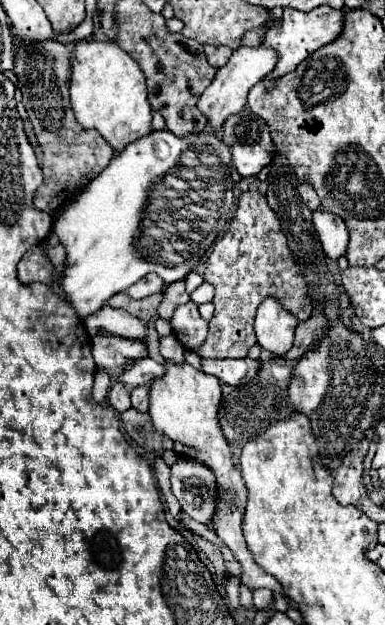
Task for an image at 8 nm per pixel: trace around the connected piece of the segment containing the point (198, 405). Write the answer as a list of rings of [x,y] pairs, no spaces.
[[[165,364],[165,368],[167,368],[165,376],[161,380],[155,380],[151,384],[151,390],[149,390],[149,396],[151,396],[149,414],[153,418],[155,428],[163,436],[171,438],[173,442],[179,442],[179,444],[175,444],[175,452],[181,450],[179,456],[189,456],[189,458],[205,464],[215,474],[217,492],[219,492],[221,502],[217,502],[215,516],[211,518],[209,528],[215,530],[219,540],[239,560],[241,584],[245,584],[251,590],[269,588],[273,592],[281,592],[279,582],[253,562],[251,552],[247,550],[247,546],[243,542],[241,526],[243,526],[243,514],[245,514],[245,504],[247,504],[247,486],[241,478],[241,472],[233,464],[231,446],[227,444],[223,430],[221,430],[221,424],[219,424],[219,418],[217,418],[217,412],[221,406],[221,384],[219,384],[219,380],[215,380],[211,374],[195,370],[189,364]]]

